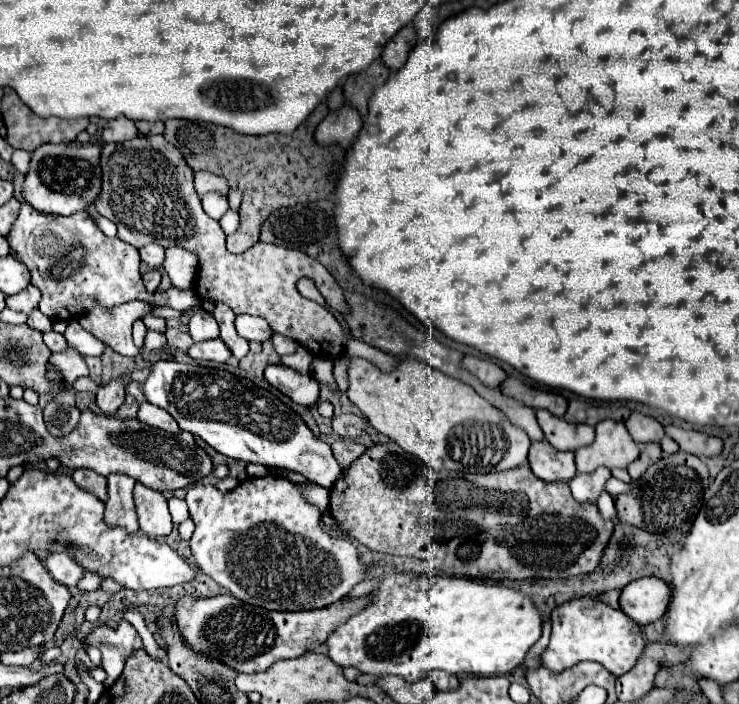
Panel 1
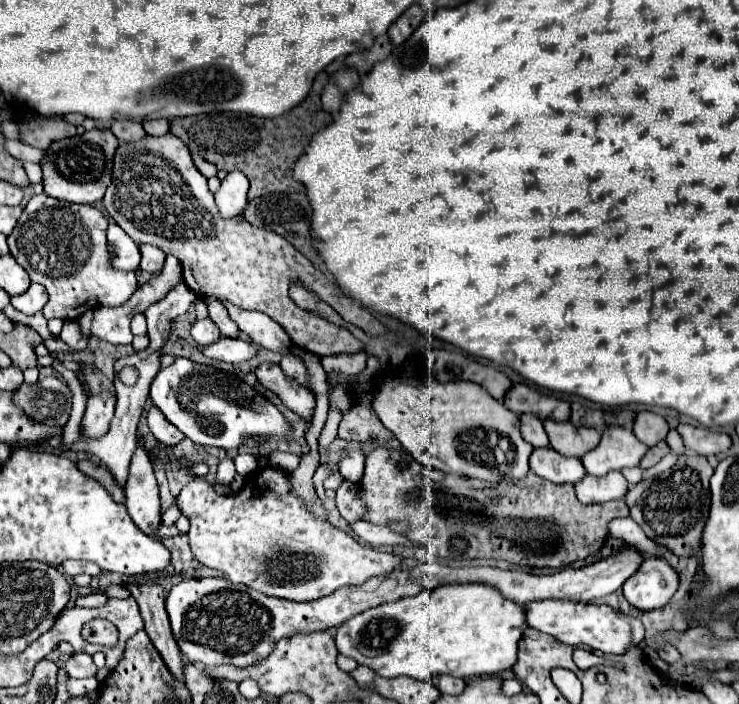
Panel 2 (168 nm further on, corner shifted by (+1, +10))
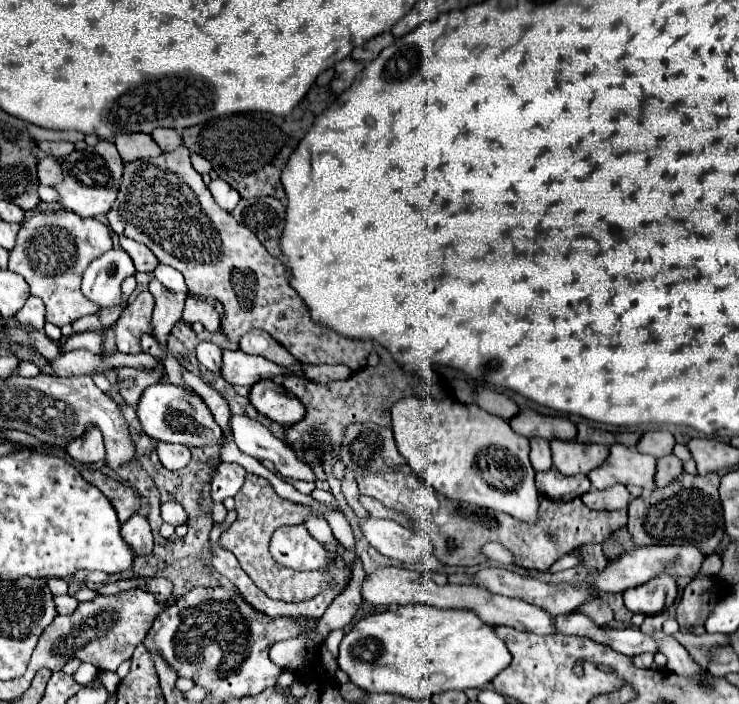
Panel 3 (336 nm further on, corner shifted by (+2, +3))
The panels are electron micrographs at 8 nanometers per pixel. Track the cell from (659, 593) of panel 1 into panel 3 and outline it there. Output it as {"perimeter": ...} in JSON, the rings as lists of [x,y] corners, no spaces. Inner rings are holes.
{"perimeter":[[[660,573],[660,577],[654,577],[652,581],[648,581],[648,585],[638,585],[636,589],[624,591],[624,605],[632,613],[656,615],[668,609],[674,603],[676,595],[678,595],[676,577]]]}

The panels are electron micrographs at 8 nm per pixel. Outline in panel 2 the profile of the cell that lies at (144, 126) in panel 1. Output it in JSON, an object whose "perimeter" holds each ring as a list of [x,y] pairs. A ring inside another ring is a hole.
{"perimeter":[[[159,118],[159,120],[149,120],[149,122],[143,122],[143,128],[149,136],[163,136],[169,132],[169,120],[165,118]]]}

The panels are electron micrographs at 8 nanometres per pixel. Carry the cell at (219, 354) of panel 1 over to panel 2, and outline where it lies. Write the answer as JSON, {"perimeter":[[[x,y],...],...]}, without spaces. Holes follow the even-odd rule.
{"perimeter":[[[221,336],[221,340],[215,342],[213,346],[205,346],[203,354],[213,360],[219,360],[219,362],[241,364],[241,362],[249,362],[257,356],[257,346],[253,342],[243,342],[237,338]]]}

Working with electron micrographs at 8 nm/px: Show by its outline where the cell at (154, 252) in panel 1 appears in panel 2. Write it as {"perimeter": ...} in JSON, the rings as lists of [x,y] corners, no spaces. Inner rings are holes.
{"perimeter":[[[109,220],[107,242],[111,250],[111,268],[127,270],[127,272],[139,268],[141,254],[139,254],[137,244],[113,220]]]}

